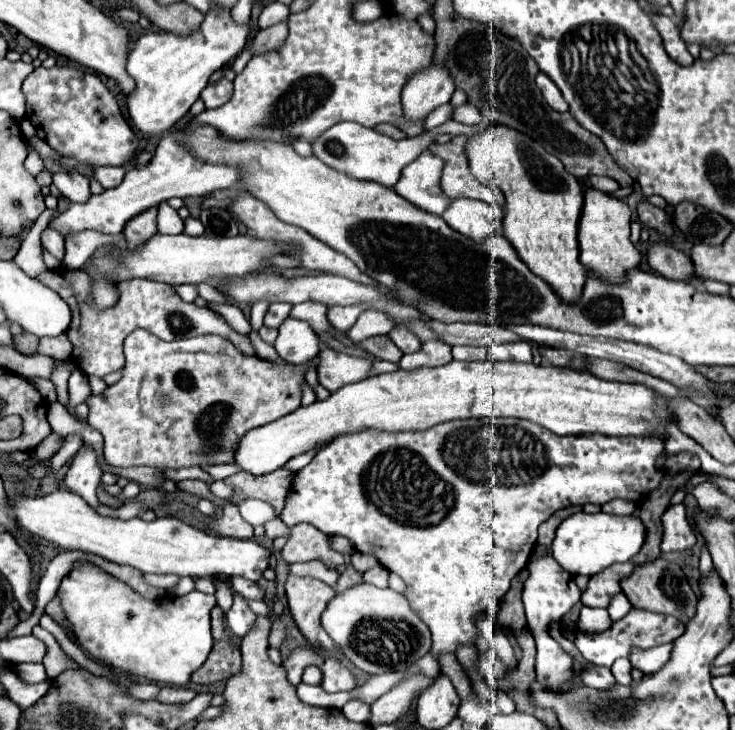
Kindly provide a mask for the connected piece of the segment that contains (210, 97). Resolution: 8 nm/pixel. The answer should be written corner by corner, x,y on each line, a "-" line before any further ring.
220,80
216,84
210,84
204,92
202,92
202,100
206,104
206,108
218,108
222,104
226,104
232,96
232,82
228,80

